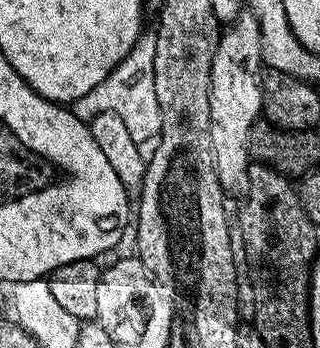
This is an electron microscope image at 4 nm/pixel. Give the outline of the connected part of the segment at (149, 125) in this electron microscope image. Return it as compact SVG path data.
M147 30L139 35L137 42L133 42L129 54L125 54L123 61L108 74L105 82L93 86L89 94L75 101L75 117L89 122L97 114L115 114L121 122L125 122L125 127L135 140L155 140L163 123L161 106L157 106L157 89L153 86L153 58L157 58L157 42L154 31Z

